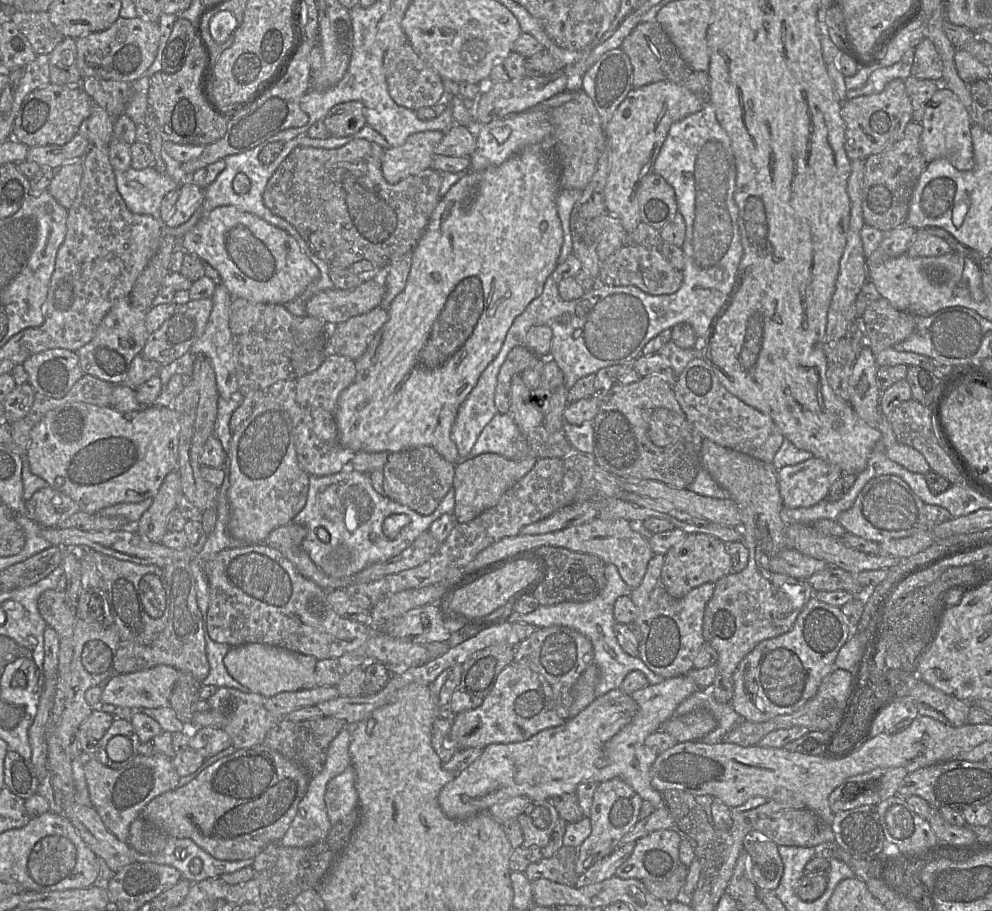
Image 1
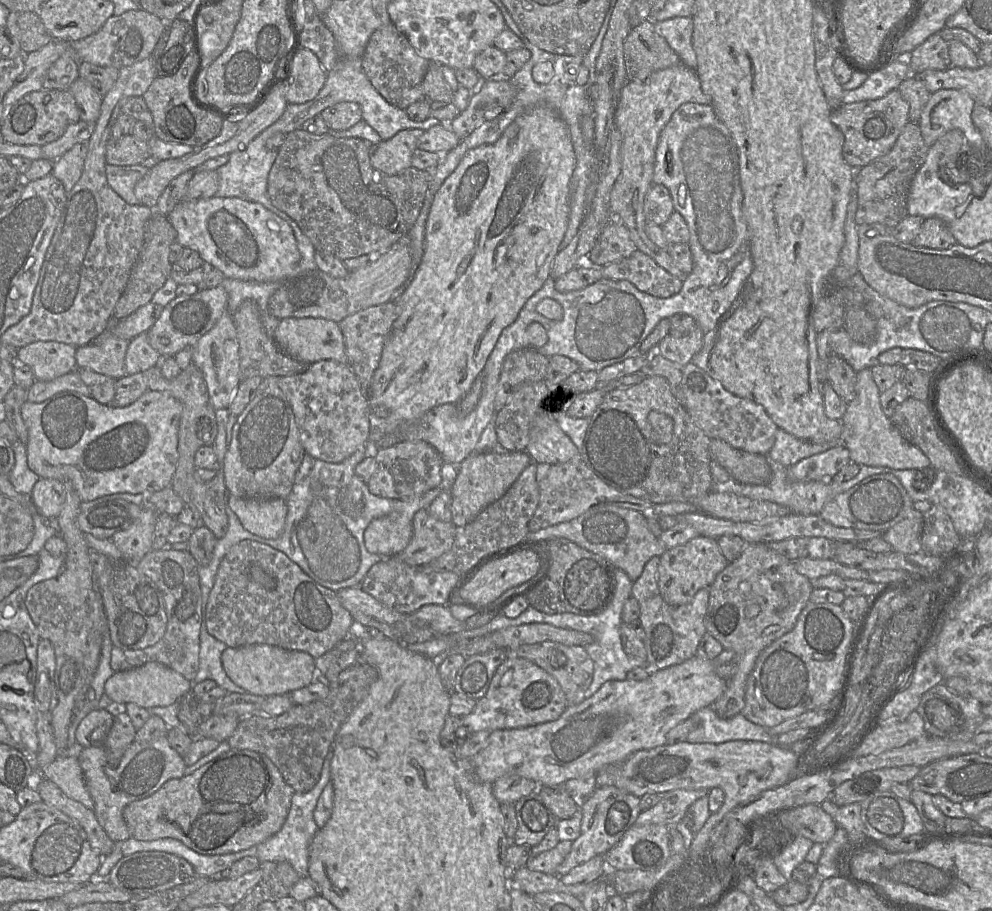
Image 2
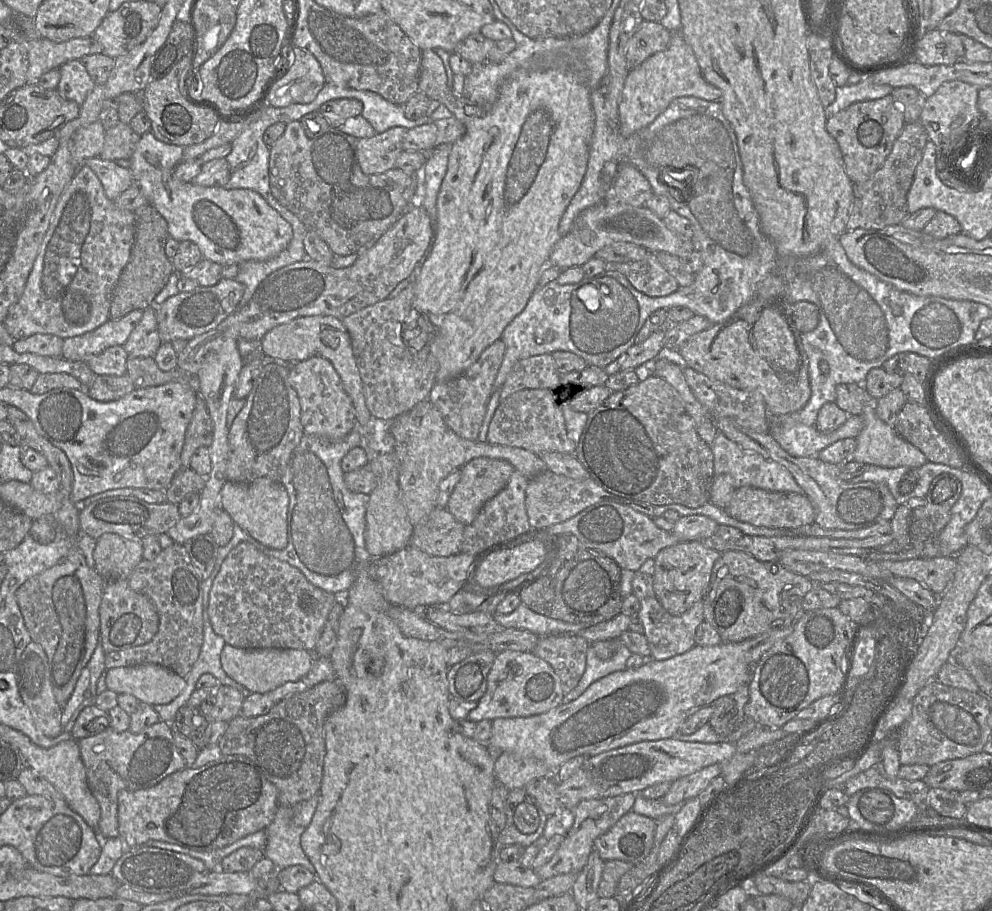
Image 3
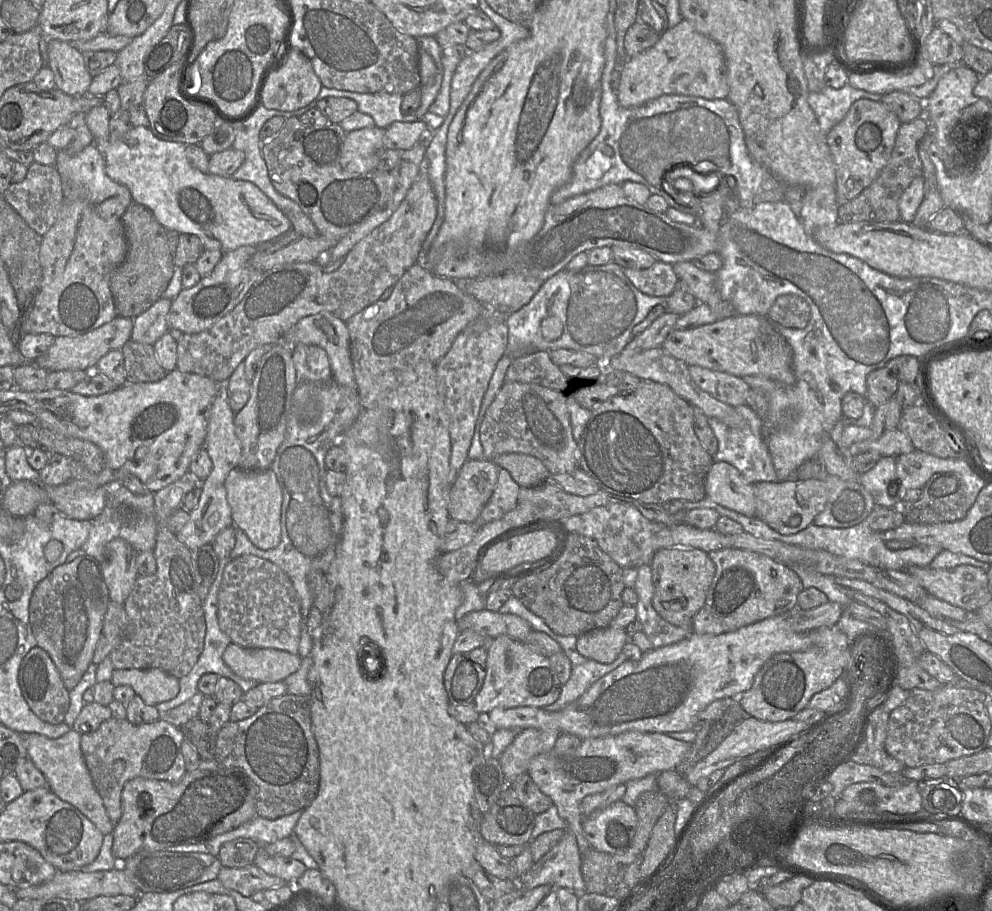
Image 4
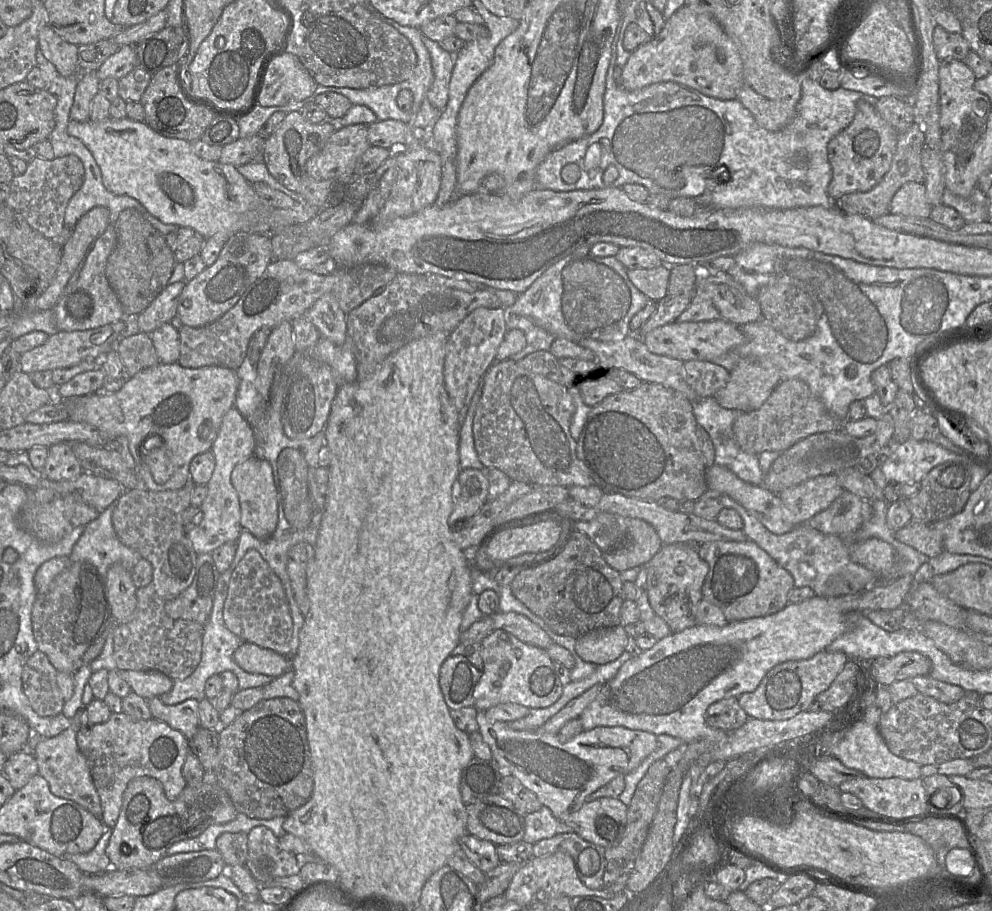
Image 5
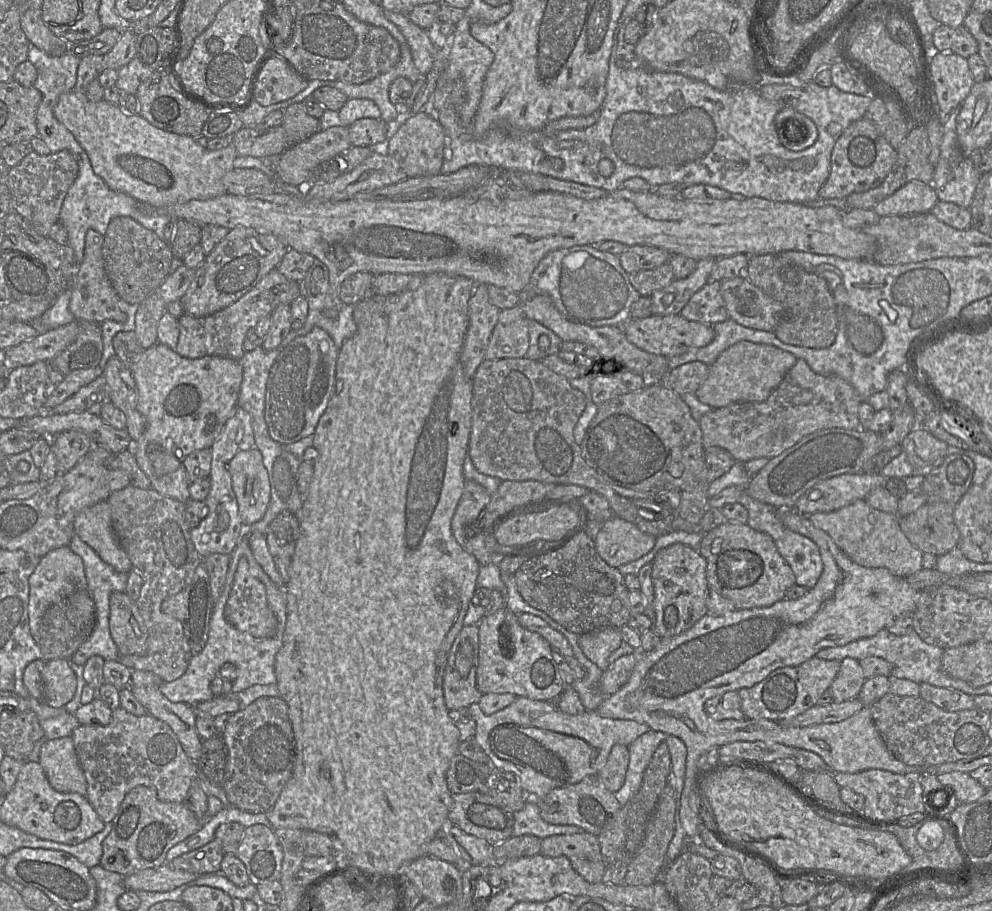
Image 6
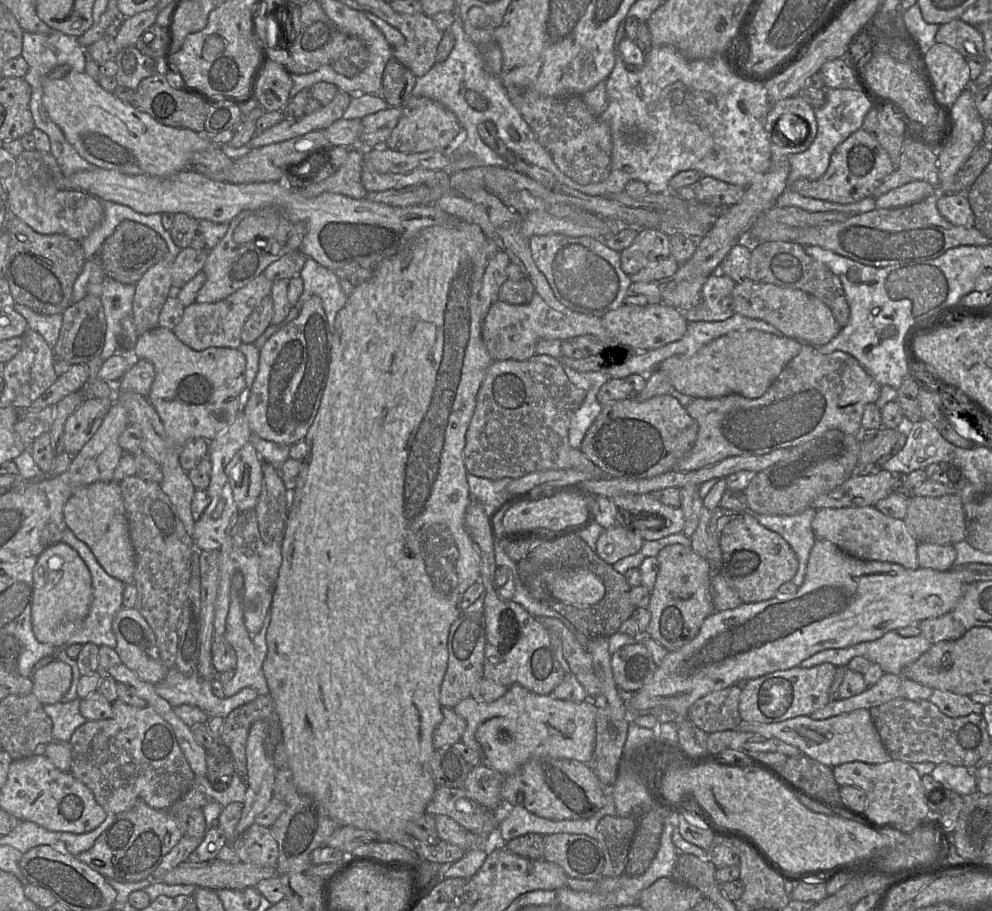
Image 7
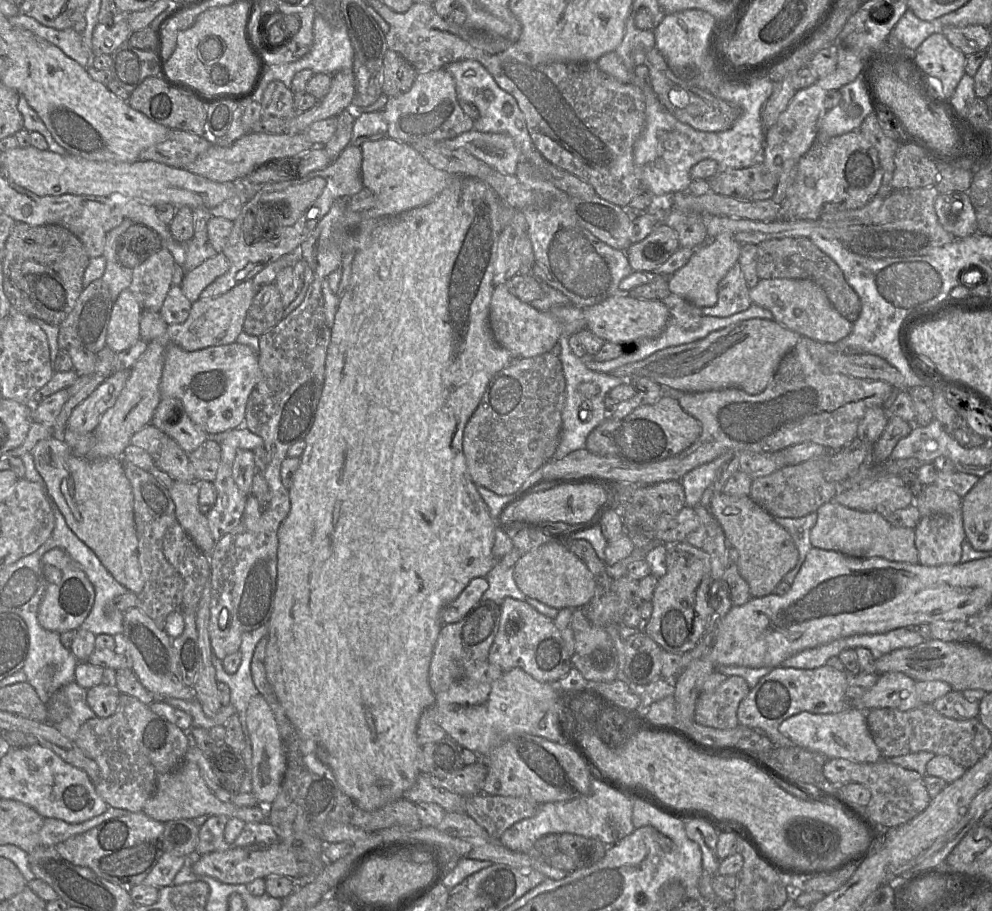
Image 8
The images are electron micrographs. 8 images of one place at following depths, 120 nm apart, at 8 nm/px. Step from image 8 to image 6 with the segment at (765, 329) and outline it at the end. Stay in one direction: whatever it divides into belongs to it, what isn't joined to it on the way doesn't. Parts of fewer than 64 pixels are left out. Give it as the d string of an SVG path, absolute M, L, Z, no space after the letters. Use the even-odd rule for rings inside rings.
M740 341L725 349L709 365L707 379L694 394L713 409L737 402L763 402L778 387L797 360L793 354L773 345Z

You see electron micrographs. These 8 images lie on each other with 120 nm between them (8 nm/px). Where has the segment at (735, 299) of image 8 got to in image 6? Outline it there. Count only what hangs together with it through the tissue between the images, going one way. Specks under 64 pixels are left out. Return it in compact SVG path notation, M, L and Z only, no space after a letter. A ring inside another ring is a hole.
M709 281L689 299L680 315L690 321L713 325L730 319L720 281Z

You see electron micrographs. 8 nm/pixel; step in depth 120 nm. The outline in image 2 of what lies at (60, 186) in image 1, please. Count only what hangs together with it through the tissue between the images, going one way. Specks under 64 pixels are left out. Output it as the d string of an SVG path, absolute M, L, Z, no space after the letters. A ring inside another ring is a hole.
M78 143L54 161L52 174L63 184L67 193L82 175L87 152L88 143Z

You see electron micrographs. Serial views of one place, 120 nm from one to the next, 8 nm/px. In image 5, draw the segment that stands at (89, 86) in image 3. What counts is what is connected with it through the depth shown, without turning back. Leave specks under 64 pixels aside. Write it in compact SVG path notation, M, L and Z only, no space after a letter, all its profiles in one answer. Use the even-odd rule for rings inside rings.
M46 24L38 34L38 47L64 77L81 75L78 64L78 46L67 42Z

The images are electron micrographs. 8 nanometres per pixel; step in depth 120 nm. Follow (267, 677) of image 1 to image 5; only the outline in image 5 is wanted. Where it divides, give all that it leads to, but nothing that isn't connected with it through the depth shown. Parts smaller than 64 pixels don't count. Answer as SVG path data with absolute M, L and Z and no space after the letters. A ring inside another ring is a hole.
M244 642L235 650L233 658L248 673L277 678L291 668L290 659L292 657L286 657L274 650Z

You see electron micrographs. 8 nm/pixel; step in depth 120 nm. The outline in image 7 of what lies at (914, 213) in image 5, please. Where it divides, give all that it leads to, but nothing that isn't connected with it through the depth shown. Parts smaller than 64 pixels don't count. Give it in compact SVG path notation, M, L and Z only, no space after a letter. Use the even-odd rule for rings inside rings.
M915 180L892 189L876 199L876 209L911 205L939 193L938 188L922 180Z

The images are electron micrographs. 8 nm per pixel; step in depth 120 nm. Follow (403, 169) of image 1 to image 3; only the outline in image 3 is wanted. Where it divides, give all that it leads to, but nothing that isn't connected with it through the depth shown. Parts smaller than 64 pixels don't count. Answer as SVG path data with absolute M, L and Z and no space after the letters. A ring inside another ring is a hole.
M393 127L370 138L359 138L357 159L363 173L379 174L395 168L407 131L405 127Z

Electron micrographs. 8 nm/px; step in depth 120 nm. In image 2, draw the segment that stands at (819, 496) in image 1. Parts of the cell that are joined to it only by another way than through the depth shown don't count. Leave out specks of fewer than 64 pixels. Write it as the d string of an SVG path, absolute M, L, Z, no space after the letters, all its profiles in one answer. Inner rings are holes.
M840 444L787 467L787 477L791 482L828 481L849 462L850 452Z

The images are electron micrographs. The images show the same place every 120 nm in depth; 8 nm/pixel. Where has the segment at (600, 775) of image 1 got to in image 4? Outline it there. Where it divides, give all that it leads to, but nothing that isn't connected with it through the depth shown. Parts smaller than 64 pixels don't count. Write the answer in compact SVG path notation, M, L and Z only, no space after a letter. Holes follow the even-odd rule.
M778 615L771 618L767 618L760 622L744 626L738 630L731 632L724 632L719 635L713 634L697 634L692 633L688 638L668 646L660 648L653 648L648 652L643 653L643 656L638 661L630 661L627 659L619 667L606 674L598 681L596 681L581 697L577 700L569 703L563 709L556 712L549 712L543 708L535 707L516 707L516 708L494 708L488 713L491 721L495 724L497 729L511 729L522 731L527 728L536 728L539 730L558 730L561 734L572 734L580 738L581 740L589 738L598 738L604 736L615 736L626 731L636 731L641 733L671 733L671 732L683 732L693 730L697 728L698 715L715 700L738 697L738 695L749 690L753 684L756 674L760 671L763 665L774 655L779 653L791 653L806 651L810 647L810 633L809 632L795 632L790 626L790 615Z

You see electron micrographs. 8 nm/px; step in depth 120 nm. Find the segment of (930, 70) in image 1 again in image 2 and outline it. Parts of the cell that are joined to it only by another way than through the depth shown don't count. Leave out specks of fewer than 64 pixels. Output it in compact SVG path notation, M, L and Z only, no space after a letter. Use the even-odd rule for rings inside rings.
M939 33L928 37L907 57L911 74L920 74L925 70L947 70L951 66L948 43Z

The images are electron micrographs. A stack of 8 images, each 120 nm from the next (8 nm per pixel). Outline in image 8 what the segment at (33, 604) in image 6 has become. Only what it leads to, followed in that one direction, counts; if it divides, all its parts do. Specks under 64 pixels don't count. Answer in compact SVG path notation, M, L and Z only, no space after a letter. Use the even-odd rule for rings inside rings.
M54 548L43 555L42 568L47 585L38 608L39 624L59 634L77 631L94 605L95 591L92 583L81 567L61 548Z

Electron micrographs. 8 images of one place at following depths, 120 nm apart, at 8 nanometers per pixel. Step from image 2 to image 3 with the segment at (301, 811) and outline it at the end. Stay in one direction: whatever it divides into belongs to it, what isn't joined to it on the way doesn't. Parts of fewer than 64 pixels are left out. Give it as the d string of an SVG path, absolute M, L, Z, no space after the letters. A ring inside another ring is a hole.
M279 806L274 820L265 828L267 841L264 857L270 859L279 870L301 865L315 875L315 867L301 847L301 835L305 827L295 825L293 817L293 806Z

